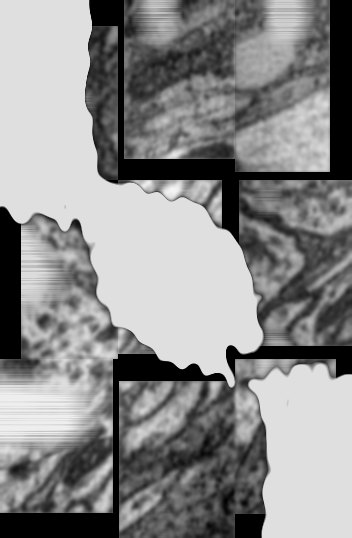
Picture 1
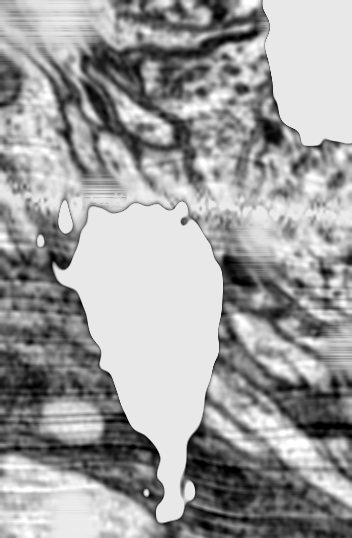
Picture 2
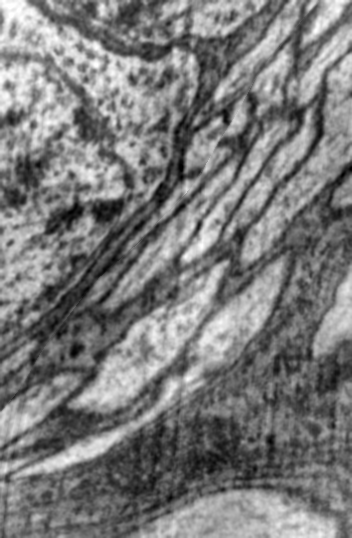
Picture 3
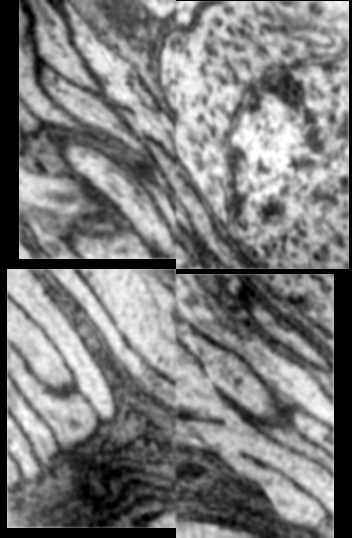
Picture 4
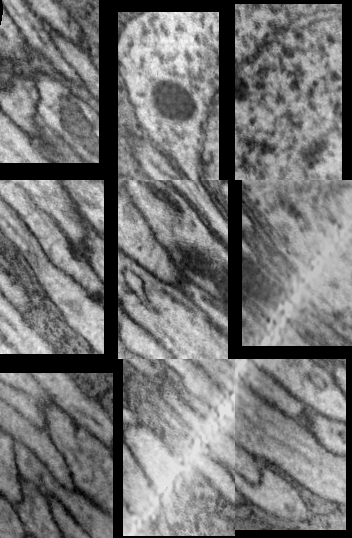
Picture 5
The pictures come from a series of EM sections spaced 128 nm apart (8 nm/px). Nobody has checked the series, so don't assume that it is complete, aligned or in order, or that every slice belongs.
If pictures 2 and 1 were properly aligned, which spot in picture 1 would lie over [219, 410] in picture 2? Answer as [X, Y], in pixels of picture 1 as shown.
[138, 17]

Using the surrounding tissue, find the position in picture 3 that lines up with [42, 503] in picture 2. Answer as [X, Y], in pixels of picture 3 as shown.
[318, 513]

